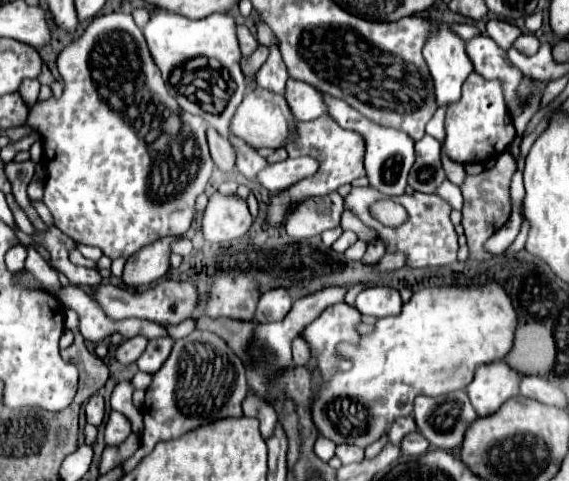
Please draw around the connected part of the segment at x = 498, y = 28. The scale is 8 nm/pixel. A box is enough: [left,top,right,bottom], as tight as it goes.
[487,18,521,50]

